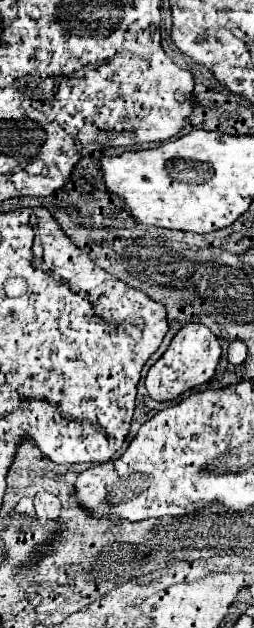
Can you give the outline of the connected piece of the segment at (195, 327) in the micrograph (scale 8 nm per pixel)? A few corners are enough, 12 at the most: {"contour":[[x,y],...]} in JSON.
{"contour":[[200,322],[176,332],[148,370],[154,400],[208,382],[220,340]]}

